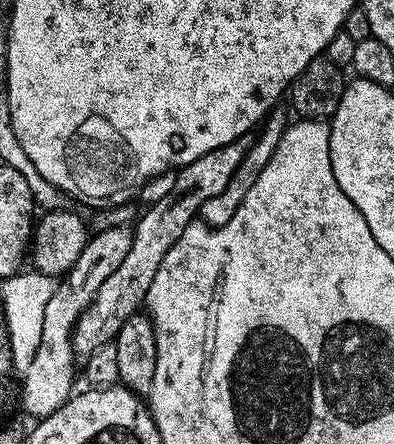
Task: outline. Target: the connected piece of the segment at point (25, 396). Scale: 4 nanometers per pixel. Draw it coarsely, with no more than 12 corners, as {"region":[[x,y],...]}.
{"region":[[132,228],[88,238],[45,305],[21,407],[51,415],[73,394],[71,335],[128,256]]}

